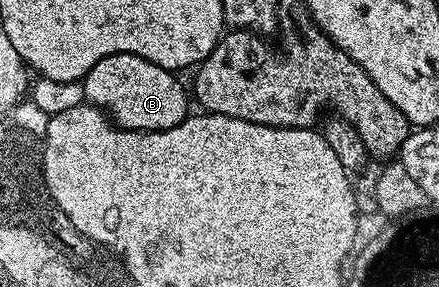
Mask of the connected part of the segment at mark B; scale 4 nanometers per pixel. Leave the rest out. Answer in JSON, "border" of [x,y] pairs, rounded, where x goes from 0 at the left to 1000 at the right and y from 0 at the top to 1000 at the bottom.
{"border":[[[287,185],[244,192],[244,206],[226,206],[226,220],[216,220],[216,233],[207,233],[207,247],[198,247],[198,261],[189,275],[191,348],[214,380],[228,380],[269,449],[312,449],[317,460],[387,449],[421,418],[433,390],[431,352],[435,366],[433,328],[426,321],[424,300],[421,310],[412,300],[412,282],[403,268],[410,265],[401,251],[362,233],[317,192],[289,192]]]}

